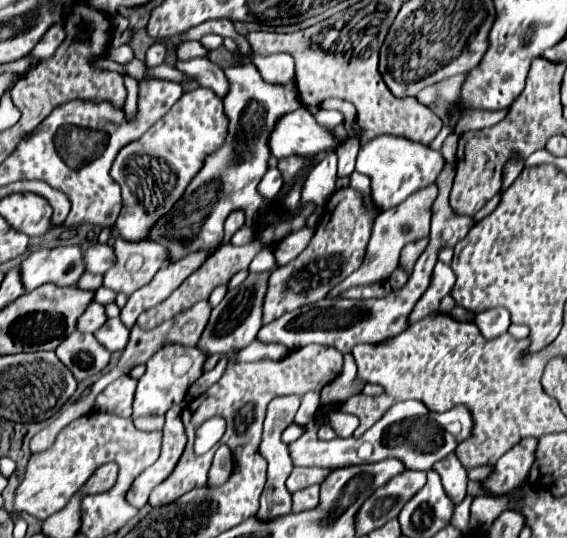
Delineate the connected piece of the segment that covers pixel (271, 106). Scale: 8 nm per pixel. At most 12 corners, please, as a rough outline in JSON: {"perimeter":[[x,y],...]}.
{"perimeter":[[291,55],[223,69],[229,119],[151,229],[171,261],[217,247],[243,211],[261,229],[269,135],[301,103]]}

